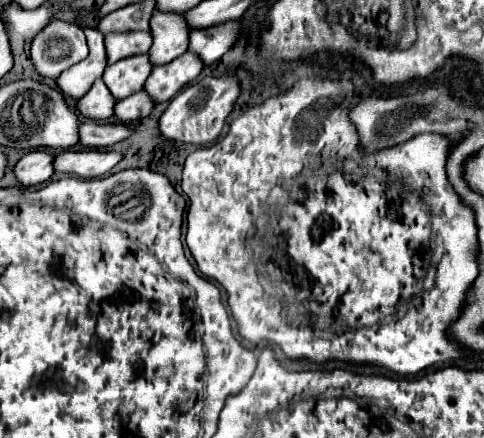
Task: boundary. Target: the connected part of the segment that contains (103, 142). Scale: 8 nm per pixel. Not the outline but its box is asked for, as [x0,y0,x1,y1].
[78,121,130,149]

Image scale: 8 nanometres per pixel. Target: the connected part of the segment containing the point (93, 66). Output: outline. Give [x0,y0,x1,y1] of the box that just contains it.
[54,27,106,99]

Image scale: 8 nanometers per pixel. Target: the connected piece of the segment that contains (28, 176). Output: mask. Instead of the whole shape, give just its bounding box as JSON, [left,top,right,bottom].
[14,151,54,187]

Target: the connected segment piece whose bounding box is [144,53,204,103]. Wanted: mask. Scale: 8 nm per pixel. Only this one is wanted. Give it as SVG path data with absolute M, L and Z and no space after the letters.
M184 53L164 67L154 67L144 83L144 91L154 103L170 101L180 89L184 89L200 75L202 67L204 65L200 59L196 59L196 55Z

